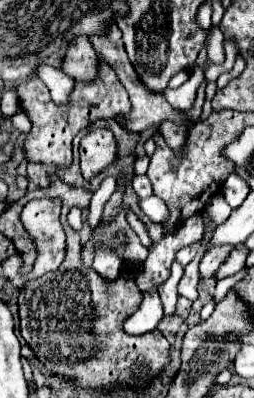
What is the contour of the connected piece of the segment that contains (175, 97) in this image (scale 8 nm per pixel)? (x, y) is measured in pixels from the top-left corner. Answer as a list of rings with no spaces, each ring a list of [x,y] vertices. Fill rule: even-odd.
[[[205,44],[200,55],[198,55],[198,61],[192,69],[192,75],[190,79],[180,85],[178,89],[166,89],[164,91],[164,97],[168,99],[168,103],[174,107],[174,109],[180,109],[180,111],[190,111],[194,107],[194,99],[196,99],[196,91],[200,87],[200,83],[204,81],[204,73],[202,73],[202,63],[204,59],[207,59],[207,45]]]

